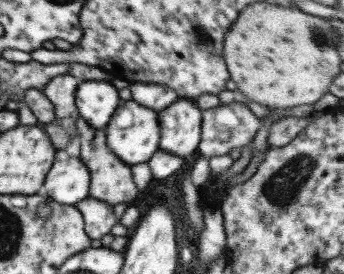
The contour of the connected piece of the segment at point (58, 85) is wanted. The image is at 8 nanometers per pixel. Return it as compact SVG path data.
M70 74L52 77L43 86L43 95L54 107L54 118L45 124L43 130L53 147L67 147L76 140L75 122L80 117L74 104L74 93L79 79Z

